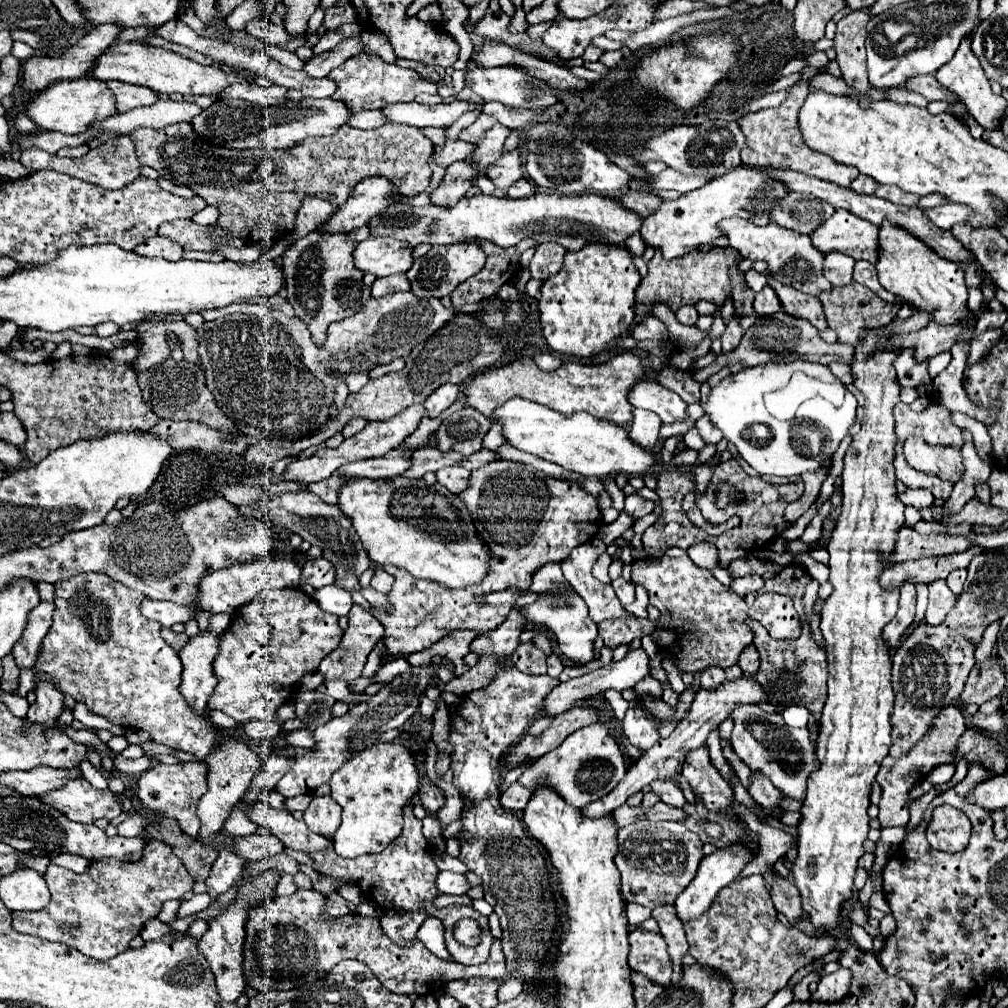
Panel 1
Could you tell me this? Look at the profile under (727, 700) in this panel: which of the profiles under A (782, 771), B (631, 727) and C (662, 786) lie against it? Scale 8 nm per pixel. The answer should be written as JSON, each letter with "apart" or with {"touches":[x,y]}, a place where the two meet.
{"A":{"touches":[741,705]},"B":{"touches":[652,745]},"C":{"touches":[662,778]}}

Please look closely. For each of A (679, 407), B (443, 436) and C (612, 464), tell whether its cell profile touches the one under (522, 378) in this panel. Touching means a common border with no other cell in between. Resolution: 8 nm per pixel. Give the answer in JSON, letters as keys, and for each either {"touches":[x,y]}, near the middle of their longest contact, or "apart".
{"A":{"touches":[629,392]},"B":{"touches":[479,412]},"C":{"touches":[557,411]}}

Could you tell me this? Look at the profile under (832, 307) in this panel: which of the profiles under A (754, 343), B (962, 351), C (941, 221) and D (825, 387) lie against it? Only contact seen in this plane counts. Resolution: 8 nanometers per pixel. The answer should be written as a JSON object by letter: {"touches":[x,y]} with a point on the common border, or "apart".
{"A":{"touches":[845,344]},"B":"apart","C":"apart","D":"apart"}

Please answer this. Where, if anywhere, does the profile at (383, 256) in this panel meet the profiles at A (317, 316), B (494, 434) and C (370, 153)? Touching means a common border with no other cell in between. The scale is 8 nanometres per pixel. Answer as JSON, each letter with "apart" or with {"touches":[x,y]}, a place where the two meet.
{"A":{"touches":[353,260]},"B":"apart","C":"apart"}

